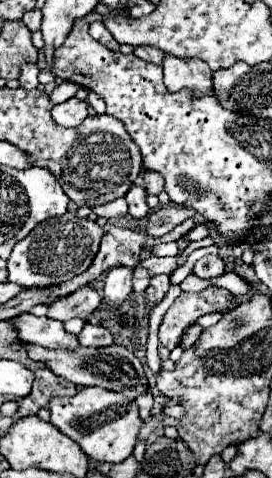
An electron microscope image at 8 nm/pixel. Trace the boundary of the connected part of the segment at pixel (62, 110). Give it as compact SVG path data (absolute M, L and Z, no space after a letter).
M76 97L52 107L52 119L62 127L76 127L88 115L88 105Z

